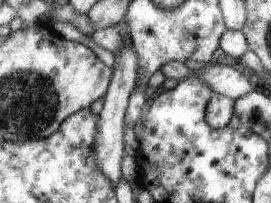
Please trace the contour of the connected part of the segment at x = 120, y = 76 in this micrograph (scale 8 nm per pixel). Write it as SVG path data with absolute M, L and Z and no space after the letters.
M132 43L123 45L119 53L115 53L115 63L113 63L113 79L112 85L109 86L108 93L105 95L105 105L100 114L99 132L96 135L95 149L97 163L100 164L100 170L105 172L113 183L117 183L121 178L121 159L125 155L126 143L124 142L123 134L126 127L124 118L126 115L128 103L135 83L137 82L137 55L133 51Z

